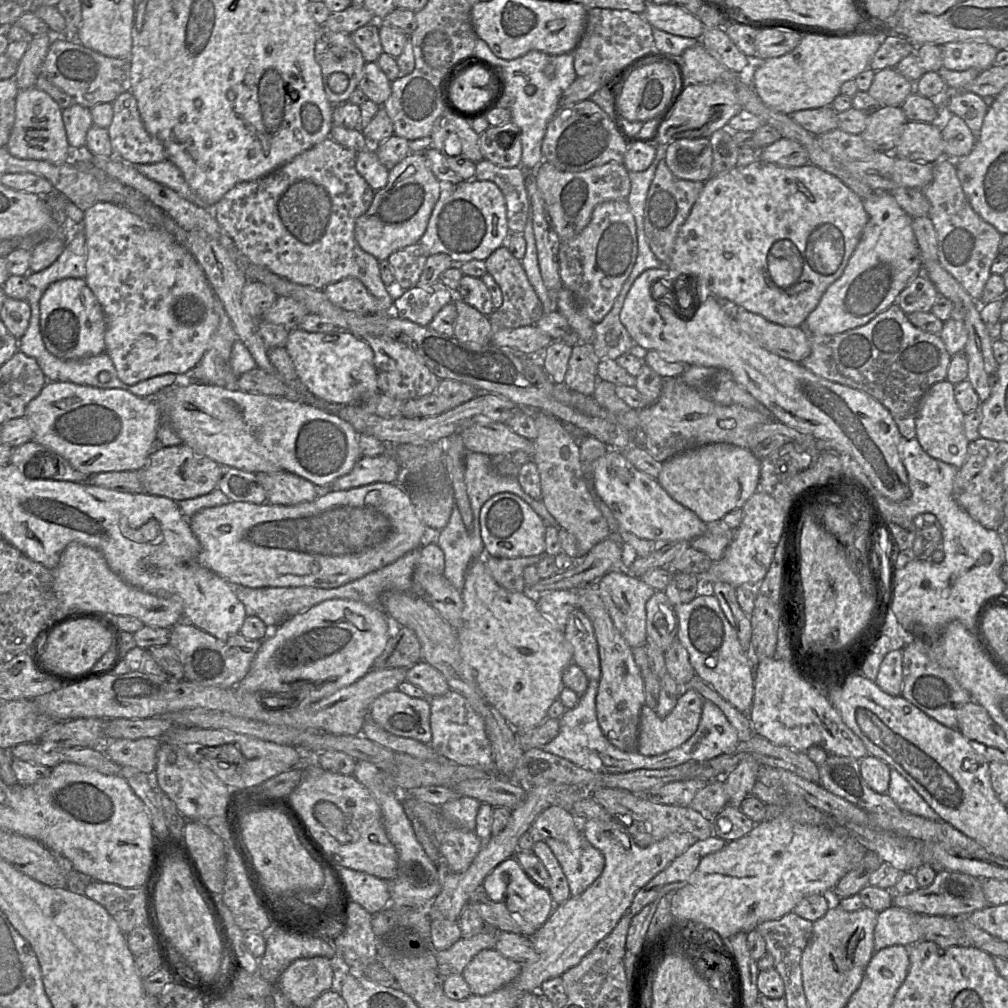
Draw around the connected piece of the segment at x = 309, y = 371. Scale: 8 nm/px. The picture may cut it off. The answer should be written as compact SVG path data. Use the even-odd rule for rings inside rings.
M293 328L289 332L285 349L295 367L298 382L315 398L326 404L320 406L344 406L358 403L379 392L373 350L365 340L349 331L336 329L332 332L307 332Z

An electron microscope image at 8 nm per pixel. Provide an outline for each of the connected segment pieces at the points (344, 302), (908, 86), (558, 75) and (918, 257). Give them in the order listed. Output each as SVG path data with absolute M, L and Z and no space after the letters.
M355 277L345 278L323 288L326 297L337 307L357 313L375 313L377 301Z
M885 68L875 71L874 80L867 92L884 106L901 106L913 91L914 82L895 68Z
M477 38L474 54L487 59L502 69L504 73L503 94L507 94L513 99L513 106L510 109L511 122L520 129L521 167L536 170L543 160L541 146L547 125L560 107L562 94L577 78L573 53L549 55L532 50L516 59L504 60L496 57L487 43Z
M874 192L871 196L863 199L863 203L865 211L869 216L869 220L863 230L861 239L857 247L855 248L848 261L843 274L827 288L827 290L821 297L821 300L817 307L808 315L804 327L807 332L809 332L809 334L834 335L866 324L876 315L886 310L890 305L896 303L900 292L910 283L910 281L915 276L922 273L922 254L912 228L913 218L898 205L897 201L890 192Z

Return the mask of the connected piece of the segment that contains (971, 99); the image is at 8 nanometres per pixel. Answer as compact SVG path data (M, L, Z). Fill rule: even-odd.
M959 92L949 100L946 115L962 118L972 131L976 143L988 108L981 96L971 92Z

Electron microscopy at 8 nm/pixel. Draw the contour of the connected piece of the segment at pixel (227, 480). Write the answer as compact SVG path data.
M221 466L220 489L232 502L264 504L267 496L256 474L229 466Z

